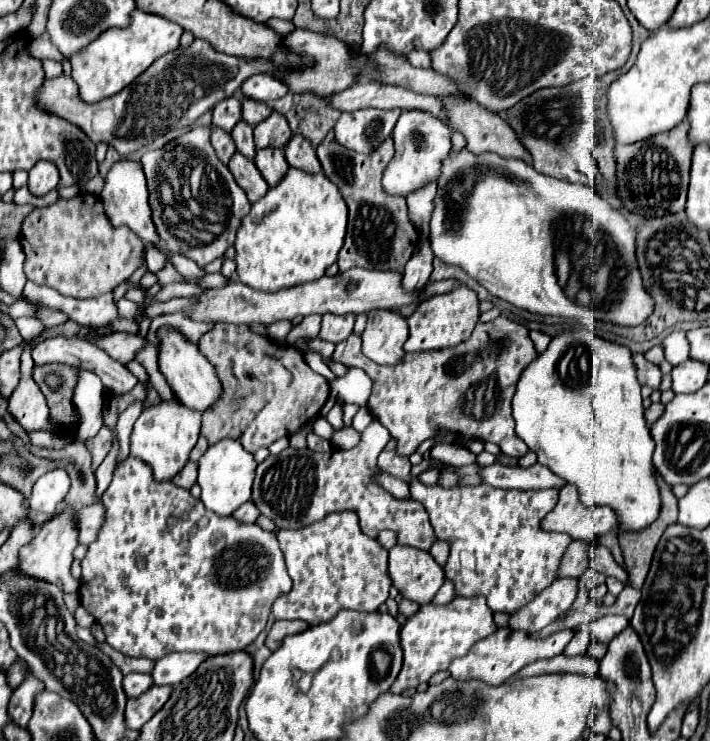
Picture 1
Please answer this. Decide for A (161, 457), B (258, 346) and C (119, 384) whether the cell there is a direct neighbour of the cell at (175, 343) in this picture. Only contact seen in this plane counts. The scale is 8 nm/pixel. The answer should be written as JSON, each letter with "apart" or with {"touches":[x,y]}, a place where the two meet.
{"A":{"touches":[188,407]},"B":{"touches":[216,375]},"C":"apart"}

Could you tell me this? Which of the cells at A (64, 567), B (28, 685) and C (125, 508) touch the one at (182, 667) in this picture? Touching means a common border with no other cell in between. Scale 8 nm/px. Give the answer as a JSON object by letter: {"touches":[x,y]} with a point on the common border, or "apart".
{"A":"apart","B":"apart","C":{"touches":[182,652]}}

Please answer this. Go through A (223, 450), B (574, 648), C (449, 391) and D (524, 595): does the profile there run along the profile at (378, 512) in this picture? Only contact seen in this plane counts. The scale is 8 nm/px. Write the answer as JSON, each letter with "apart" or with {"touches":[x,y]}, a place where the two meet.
{"A":{"touches":[253,481]},"B":"apart","C":{"touches":[383,426]},"D":{"touches":[427,515]}}

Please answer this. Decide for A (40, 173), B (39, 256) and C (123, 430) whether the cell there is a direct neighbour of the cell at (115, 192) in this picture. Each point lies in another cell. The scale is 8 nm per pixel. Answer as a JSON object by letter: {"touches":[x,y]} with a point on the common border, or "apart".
{"A":"apart","B":{"touches":[118,226]},"C":"apart"}

